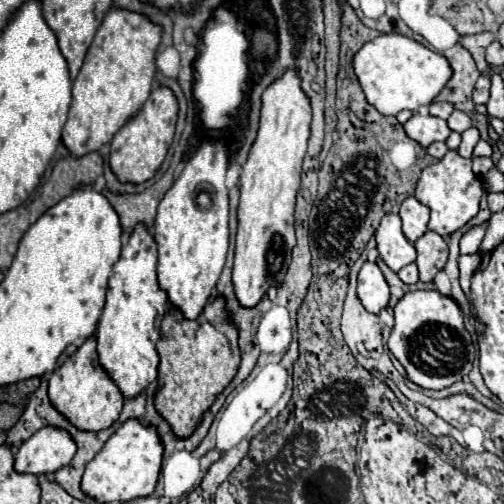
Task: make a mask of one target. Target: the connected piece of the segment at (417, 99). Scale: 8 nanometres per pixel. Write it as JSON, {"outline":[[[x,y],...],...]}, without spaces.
{"outline":[[[398,33],[368,41],[354,57],[354,71],[368,103],[382,115],[398,115],[404,109],[416,111],[422,105],[430,105],[452,77],[452,67],[444,55]]]}

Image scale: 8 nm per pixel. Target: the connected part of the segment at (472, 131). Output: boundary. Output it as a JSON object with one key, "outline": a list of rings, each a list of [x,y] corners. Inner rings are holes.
{"outline":[[[476,127],[466,129],[466,131],[462,133],[462,143],[460,143],[460,147],[458,147],[458,153],[460,153],[462,157],[472,157],[472,151],[474,151],[474,147],[476,147],[478,141],[480,141],[480,131],[478,131]]]}

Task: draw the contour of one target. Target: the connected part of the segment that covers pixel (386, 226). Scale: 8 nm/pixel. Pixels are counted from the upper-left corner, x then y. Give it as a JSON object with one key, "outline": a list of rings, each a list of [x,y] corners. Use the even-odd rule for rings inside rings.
{"outline":[[[390,213],[384,215],[380,221],[380,227],[376,231],[376,243],[380,257],[392,271],[400,271],[408,263],[416,261],[416,249],[414,245],[404,237],[402,227],[400,227],[400,217]]]}

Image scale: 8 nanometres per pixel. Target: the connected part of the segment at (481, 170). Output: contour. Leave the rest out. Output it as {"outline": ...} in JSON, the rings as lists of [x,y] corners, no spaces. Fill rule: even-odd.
{"outline":[[[476,157],[473,158],[472,163],[472,170],[476,175],[485,174],[494,166],[490,157]]]}

